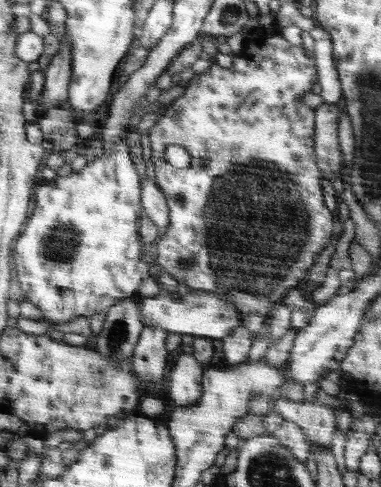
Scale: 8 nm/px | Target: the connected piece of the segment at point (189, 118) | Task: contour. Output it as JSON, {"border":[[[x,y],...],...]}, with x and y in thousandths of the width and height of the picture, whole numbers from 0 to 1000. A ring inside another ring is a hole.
{"border":[[[724,49],[714,53],[680,55],[654,66],[643,78],[638,111],[601,107],[609,117],[604,138],[580,138],[556,125],[556,136],[535,150],[520,150],[493,168],[493,181],[478,199],[457,203],[444,216],[438,232],[430,234],[407,259],[394,267],[394,290],[399,294],[399,326],[407,335],[409,372],[444,409],[451,446],[451,464],[444,478],[415,489],[407,499],[407,515],[415,522],[409,540],[467,577],[486,581],[509,600],[535,595],[562,600],[588,612],[593,620],[619,624],[630,637],[630,655],[651,643],[682,639],[709,651],[711,639],[743,622],[743,614],[759,593],[785,591],[793,581],[814,573],[814,556],[835,548],[835,532],[845,532],[845,515],[866,507],[866,493],[877,491],[877,476],[887,476],[890,441],[885,433],[866,433],[866,417],[856,417],[856,392],[864,392],[864,372],[856,359],[845,359],[845,347],[832,337],[832,230],[824,220],[808,220],[790,207],[803,191],[824,187],[824,172],[835,170],[835,136],[829,123],[803,115],[803,101],[793,90],[766,92],[740,74],[740,55]],[[446,298],[472,298],[493,314],[504,335],[488,347],[457,343],[436,326],[436,310]],[[488,534],[493,552],[472,548],[472,538]]]}

